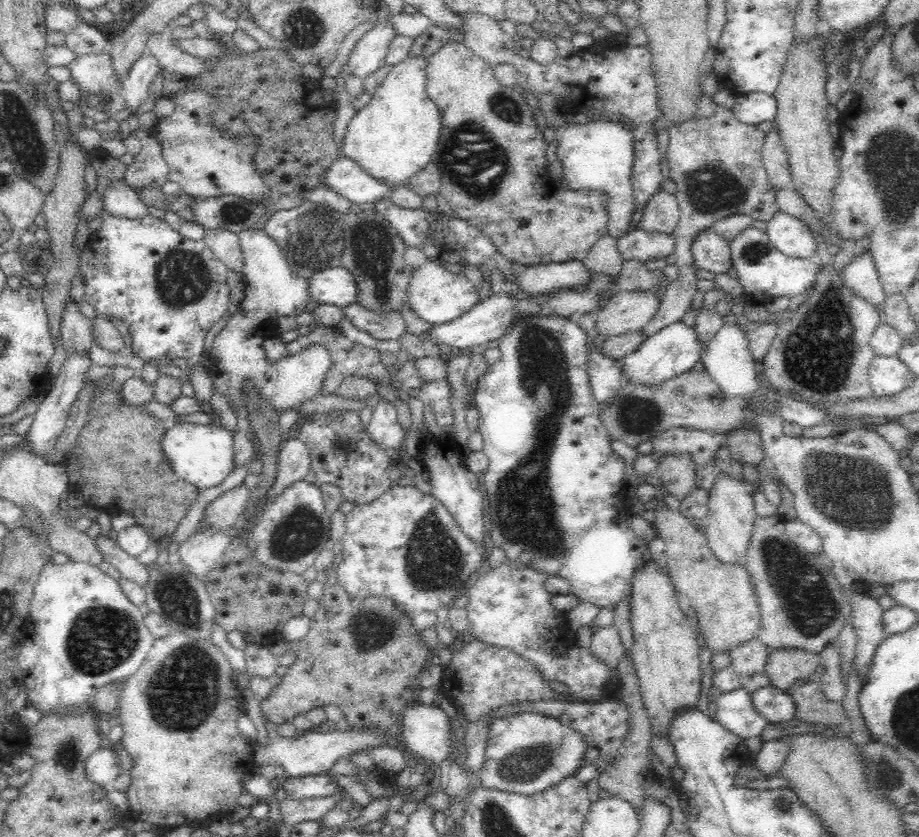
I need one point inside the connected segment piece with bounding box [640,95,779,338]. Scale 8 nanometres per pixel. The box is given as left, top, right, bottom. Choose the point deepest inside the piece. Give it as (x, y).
(715, 161)

